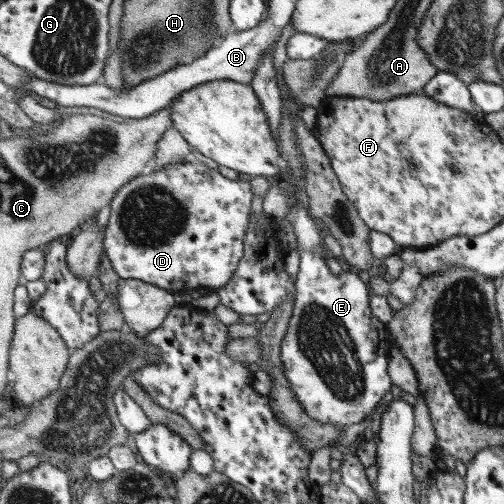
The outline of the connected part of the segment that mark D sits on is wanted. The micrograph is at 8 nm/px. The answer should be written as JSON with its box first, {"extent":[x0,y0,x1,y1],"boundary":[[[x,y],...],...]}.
{"extent":[105,159,253,294],"boundary":[[[192,159],[169,164],[149,175],[138,176],[119,189],[111,204],[105,254],[121,279],[142,280],[173,294],[195,293],[202,287],[219,290],[234,279],[244,258],[252,216],[251,202],[253,192],[249,177],[229,180],[218,169],[213,170]]]}

